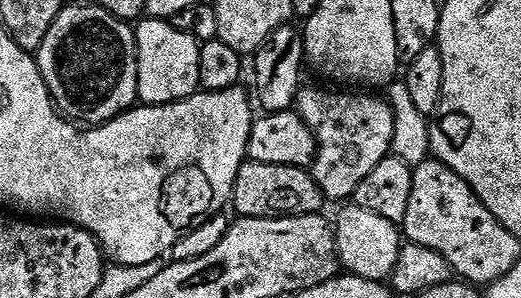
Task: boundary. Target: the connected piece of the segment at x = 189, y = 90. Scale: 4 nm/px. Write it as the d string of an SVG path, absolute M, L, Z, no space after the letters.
M146 18L137 23L134 31L138 41L138 102L143 106L167 106L199 93L200 44L188 32L180 32L173 21Z

